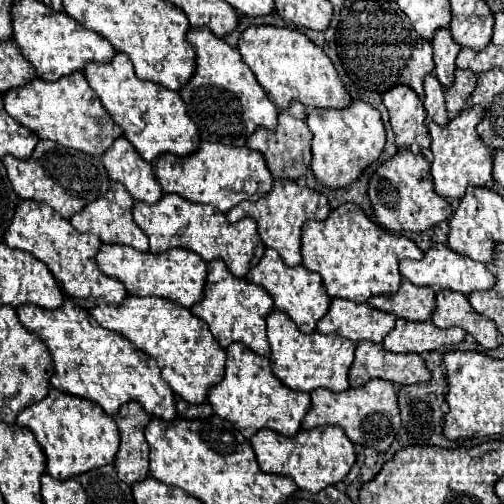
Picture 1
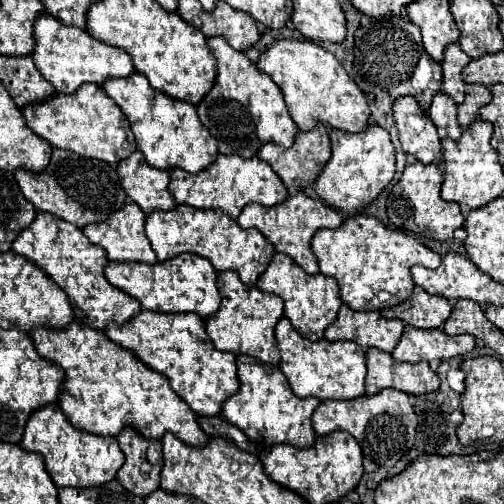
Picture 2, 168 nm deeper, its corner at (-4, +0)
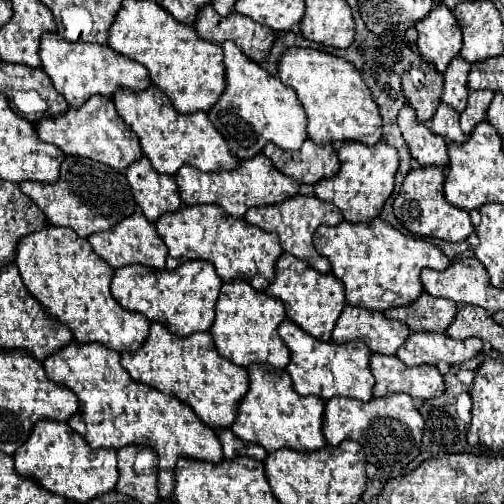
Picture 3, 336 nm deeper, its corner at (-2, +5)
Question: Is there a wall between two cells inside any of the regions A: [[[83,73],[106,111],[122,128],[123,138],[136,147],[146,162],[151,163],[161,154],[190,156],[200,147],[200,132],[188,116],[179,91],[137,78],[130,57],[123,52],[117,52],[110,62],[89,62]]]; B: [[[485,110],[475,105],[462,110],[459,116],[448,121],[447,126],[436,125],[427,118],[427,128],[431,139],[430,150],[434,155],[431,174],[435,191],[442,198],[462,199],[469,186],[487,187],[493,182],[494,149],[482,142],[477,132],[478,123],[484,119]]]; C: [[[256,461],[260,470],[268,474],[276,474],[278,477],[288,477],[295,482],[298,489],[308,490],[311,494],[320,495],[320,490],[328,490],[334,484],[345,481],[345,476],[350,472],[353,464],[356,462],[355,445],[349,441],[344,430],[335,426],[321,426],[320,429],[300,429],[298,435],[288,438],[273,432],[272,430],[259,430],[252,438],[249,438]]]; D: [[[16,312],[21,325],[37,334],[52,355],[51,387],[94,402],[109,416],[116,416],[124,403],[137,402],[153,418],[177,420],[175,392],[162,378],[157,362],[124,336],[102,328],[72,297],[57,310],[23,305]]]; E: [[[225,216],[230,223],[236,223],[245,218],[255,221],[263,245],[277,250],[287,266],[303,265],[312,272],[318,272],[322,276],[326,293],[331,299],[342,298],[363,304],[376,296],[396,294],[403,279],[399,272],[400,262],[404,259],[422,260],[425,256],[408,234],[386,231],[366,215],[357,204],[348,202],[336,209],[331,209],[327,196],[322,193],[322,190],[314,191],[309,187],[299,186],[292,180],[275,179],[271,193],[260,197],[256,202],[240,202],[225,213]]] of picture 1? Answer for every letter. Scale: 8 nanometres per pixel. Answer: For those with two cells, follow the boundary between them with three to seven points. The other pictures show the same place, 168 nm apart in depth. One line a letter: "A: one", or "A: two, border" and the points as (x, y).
A: one
B: one
C: one
D: one
E: two, border (331, 209), (325, 219), (321, 221), (309, 219), (301, 226), (300, 252), (302, 264)

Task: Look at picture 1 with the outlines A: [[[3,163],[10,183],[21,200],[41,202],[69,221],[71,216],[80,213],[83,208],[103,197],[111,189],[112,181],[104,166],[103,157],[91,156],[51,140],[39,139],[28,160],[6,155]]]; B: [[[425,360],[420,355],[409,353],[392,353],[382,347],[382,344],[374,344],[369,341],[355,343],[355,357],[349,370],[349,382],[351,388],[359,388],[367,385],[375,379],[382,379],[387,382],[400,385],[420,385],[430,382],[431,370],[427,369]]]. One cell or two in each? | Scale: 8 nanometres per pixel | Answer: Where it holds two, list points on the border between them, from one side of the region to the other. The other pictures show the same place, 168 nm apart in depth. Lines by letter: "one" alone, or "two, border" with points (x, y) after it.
A: one
B: one

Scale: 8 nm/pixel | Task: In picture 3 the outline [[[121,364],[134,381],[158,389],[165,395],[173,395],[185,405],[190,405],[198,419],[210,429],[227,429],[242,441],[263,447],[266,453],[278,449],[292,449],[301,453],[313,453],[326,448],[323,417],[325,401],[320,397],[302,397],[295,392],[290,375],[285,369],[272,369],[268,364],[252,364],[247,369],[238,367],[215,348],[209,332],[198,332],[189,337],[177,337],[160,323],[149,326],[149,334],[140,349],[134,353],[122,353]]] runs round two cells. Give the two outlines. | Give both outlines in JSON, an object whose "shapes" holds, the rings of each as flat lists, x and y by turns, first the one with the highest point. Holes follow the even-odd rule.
{"shapes":[[[160,323,149,326,149,334,140,349,134,353,122,353,121,364,134,381,144,383,149,387,158,389,165,395,173,395,185,405,190,405,198,419,210,429,231,428,237,416,238,406,243,397,248,393,250,381,247,369,238,367,227,357,222,357,218,348,215,348,213,337,209,332,198,332,189,337,177,337]],[[252,364,247,368,248,393,238,406,231,431,242,441,263,447,266,453,278,449,292,449,301,453,313,453,326,448,323,417,325,401,320,397,302,397,295,392,290,375,285,369,272,369,268,364]]]}

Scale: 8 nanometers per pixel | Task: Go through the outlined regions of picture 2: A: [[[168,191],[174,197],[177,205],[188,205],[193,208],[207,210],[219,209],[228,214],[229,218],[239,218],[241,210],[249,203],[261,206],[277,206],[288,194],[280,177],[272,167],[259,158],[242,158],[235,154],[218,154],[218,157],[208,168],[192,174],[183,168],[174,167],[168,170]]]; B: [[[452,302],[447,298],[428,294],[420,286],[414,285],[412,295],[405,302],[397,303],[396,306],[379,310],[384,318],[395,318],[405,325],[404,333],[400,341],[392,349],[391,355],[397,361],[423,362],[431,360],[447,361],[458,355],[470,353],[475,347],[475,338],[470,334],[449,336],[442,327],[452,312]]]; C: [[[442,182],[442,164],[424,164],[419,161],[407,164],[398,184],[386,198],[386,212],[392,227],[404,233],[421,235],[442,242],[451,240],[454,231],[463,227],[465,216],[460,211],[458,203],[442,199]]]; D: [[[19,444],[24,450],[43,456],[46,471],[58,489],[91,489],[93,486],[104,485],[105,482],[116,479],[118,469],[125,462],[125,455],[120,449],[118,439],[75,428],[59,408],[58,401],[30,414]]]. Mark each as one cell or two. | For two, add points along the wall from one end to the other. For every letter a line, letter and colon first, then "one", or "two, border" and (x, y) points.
A: one
B: two, border (405, 325), (421, 328), (441, 328)
C: one
D: one

